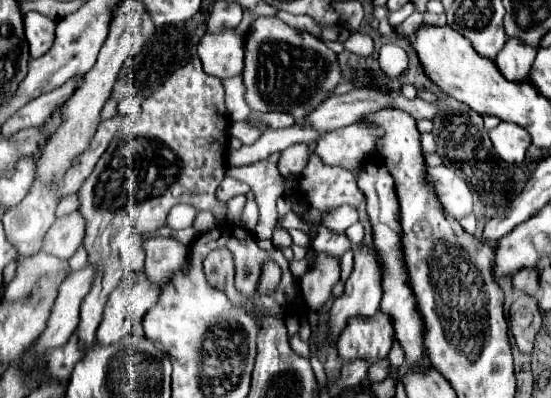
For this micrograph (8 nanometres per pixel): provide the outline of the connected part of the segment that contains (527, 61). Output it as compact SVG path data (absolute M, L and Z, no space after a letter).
M509 38L503 46L501 54L497 56L499 72L511 82L529 82L529 72L535 60L535 52L531 46L523 46L515 38Z

